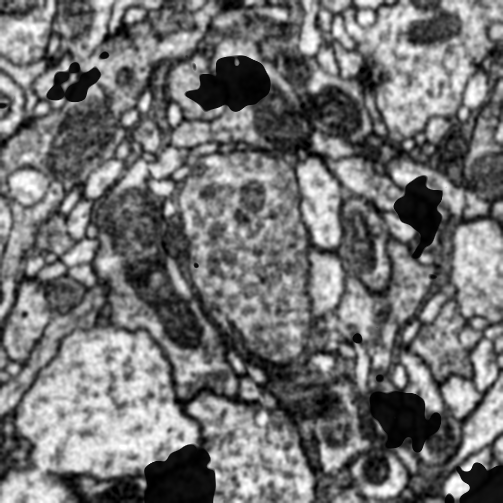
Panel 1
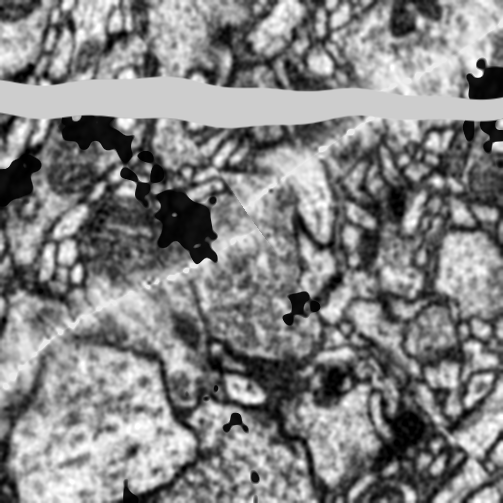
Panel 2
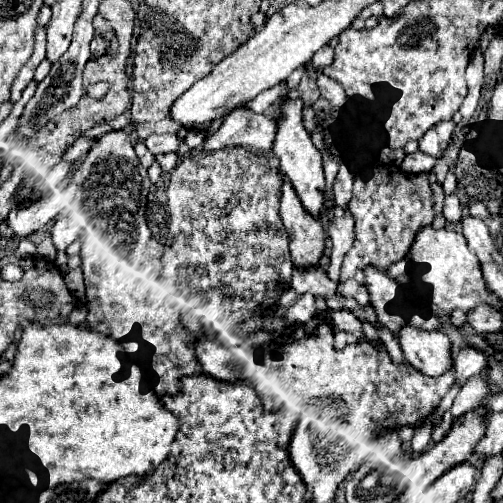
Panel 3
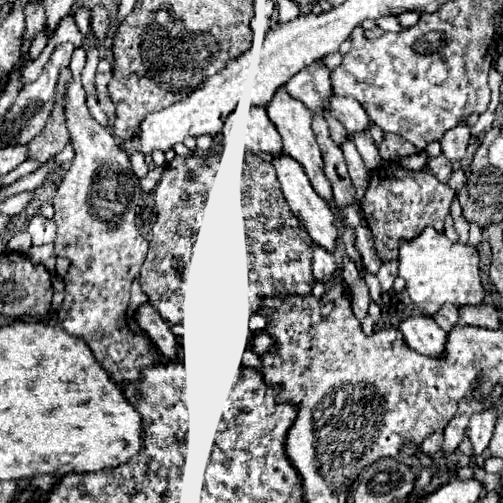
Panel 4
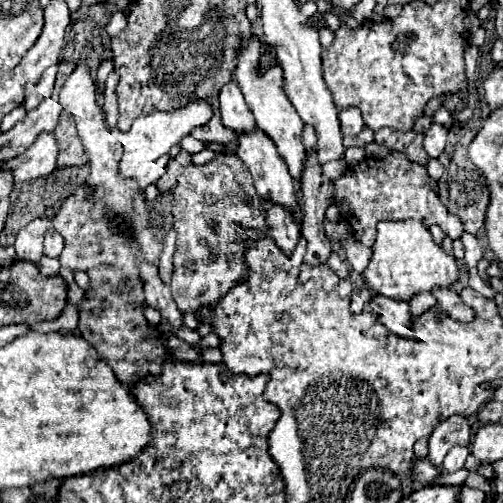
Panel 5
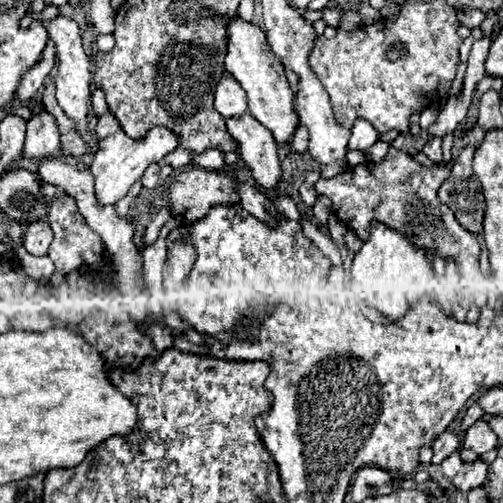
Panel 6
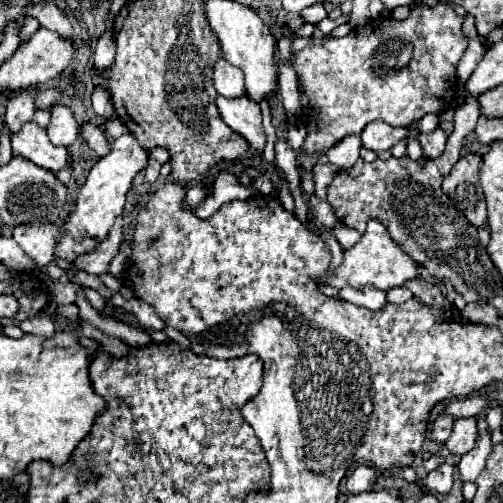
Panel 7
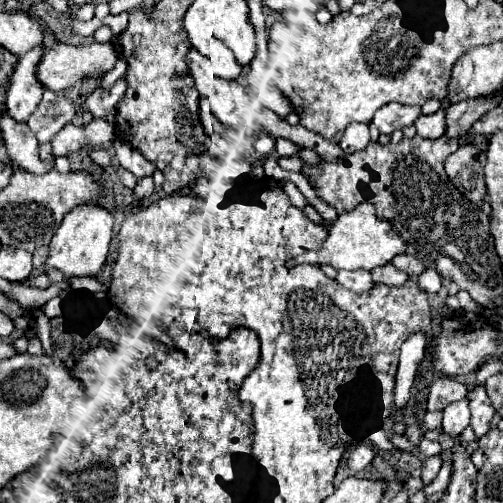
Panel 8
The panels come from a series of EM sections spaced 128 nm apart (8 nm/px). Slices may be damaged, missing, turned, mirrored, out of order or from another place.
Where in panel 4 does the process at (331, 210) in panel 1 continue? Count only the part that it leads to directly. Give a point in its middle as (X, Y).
(292, 119)

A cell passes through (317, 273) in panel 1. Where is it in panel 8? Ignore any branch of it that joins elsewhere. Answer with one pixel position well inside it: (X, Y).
(226, 99)

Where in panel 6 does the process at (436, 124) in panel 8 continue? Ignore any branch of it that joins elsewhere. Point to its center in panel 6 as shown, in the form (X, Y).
(433, 148)

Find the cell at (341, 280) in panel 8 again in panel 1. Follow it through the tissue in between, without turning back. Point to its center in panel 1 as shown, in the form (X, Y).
(460, 398)

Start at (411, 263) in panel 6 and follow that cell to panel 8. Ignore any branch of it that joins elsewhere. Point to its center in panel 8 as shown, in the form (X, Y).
(357, 240)

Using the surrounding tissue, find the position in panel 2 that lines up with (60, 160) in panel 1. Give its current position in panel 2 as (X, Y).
(59, 182)

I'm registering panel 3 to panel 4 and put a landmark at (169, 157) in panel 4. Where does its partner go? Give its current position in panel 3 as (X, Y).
(172, 152)

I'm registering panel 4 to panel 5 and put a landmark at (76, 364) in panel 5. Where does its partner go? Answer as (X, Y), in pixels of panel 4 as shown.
(54, 359)

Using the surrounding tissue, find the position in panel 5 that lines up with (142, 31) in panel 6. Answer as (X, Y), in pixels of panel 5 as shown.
(140, 26)

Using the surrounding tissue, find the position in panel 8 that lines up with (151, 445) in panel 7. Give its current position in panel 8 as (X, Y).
(153, 451)

